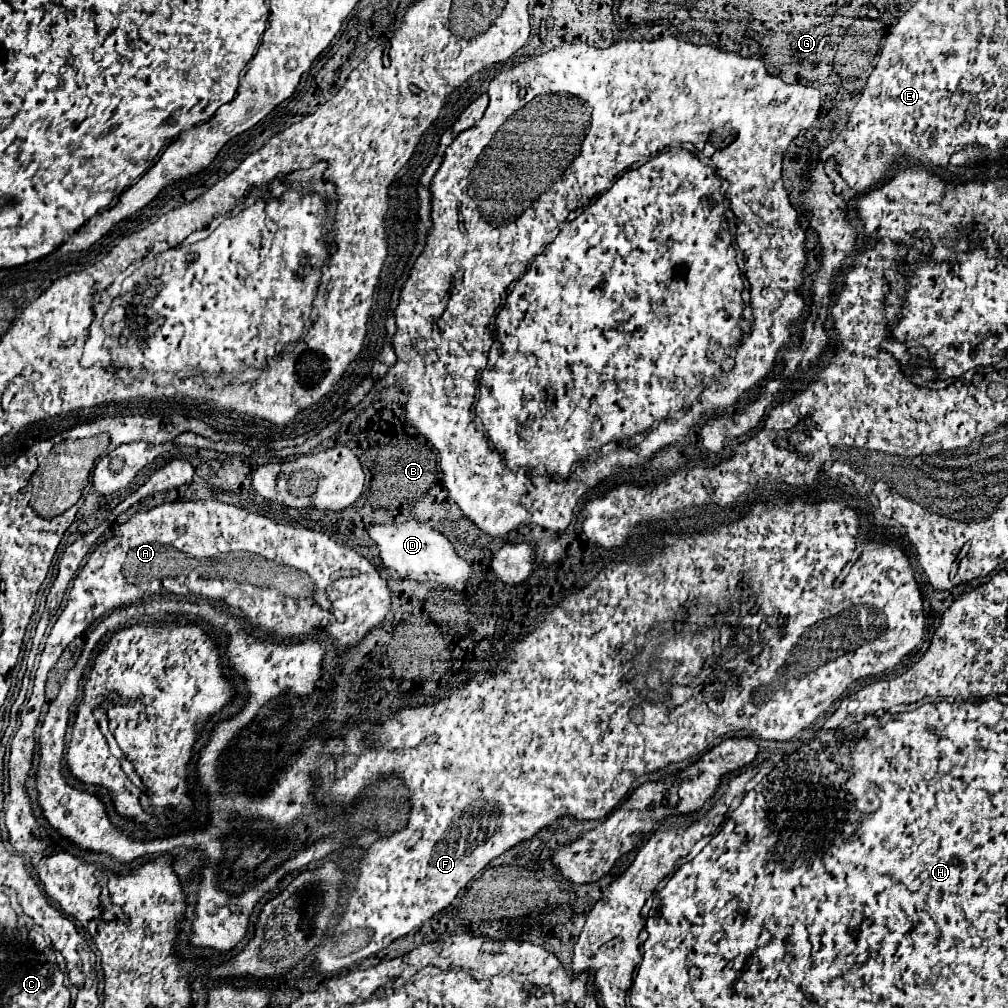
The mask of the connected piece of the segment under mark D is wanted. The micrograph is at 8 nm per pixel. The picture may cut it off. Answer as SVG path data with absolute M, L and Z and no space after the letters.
M407 522L401 526L395 524L373 524L369 526L369 536L377 542L381 552L381 562L385 568L395 570L401 578L423 582L423 584L443 584L449 588L467 586L473 578L477 578L479 570L469 564L469 560L455 554L451 542L435 532L433 528L419 524L419 522Z

